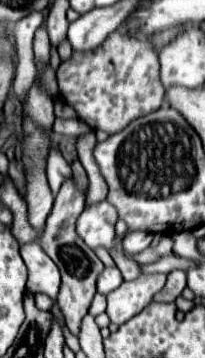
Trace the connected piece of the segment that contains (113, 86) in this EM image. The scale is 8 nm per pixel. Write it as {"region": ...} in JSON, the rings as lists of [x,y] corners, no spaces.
{"region":[[[112,32],[108,40],[94,52],[72,54],[72,58],[58,68],[58,88],[80,118],[92,128],[116,134],[134,118],[150,114],[160,108],[164,88],[158,76],[158,52],[146,38],[130,38],[122,32]]]}

